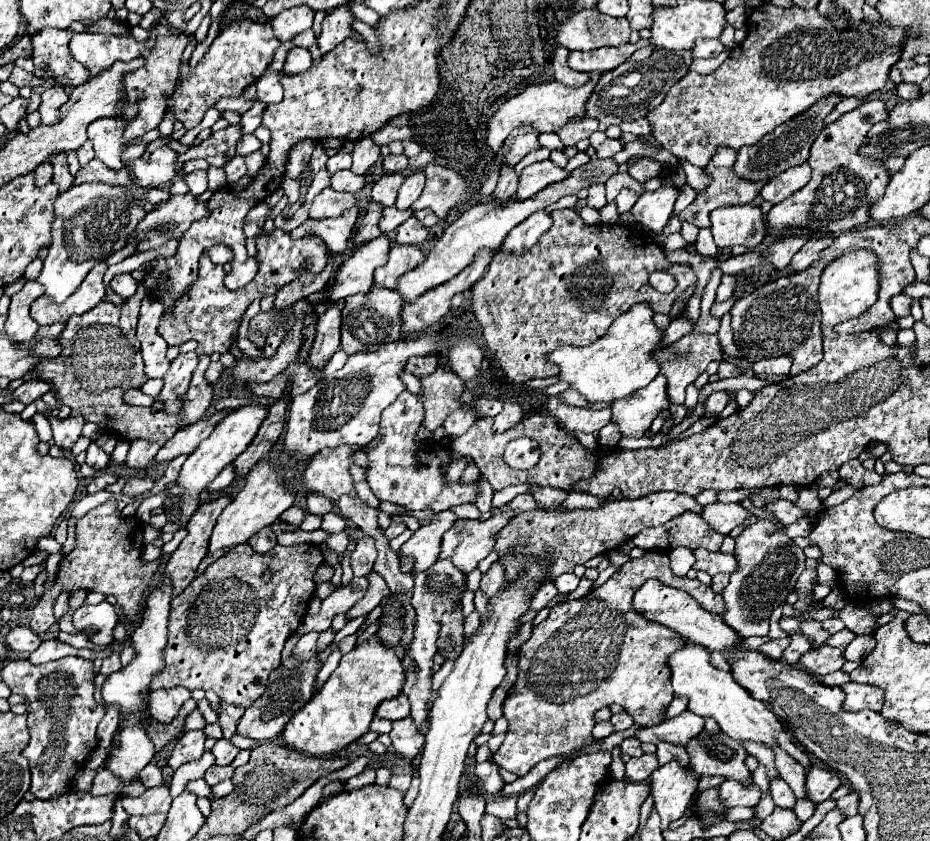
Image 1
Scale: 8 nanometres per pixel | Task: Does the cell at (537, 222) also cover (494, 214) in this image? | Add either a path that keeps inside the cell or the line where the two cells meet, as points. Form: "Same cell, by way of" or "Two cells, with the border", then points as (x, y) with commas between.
Two cells, with the border (499, 250), (506, 235), (516, 225), (530, 217), (532, 213), (544, 210)

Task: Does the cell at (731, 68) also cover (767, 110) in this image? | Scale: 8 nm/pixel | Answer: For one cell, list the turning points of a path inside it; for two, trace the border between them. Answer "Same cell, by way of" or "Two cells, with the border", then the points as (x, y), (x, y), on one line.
Same cell, by way of (744, 93)

